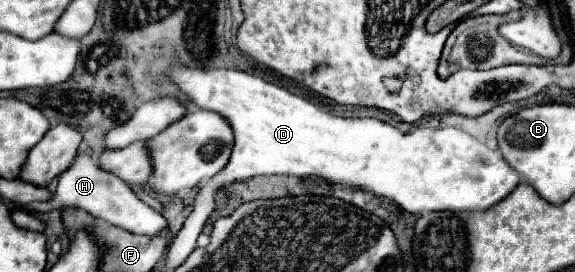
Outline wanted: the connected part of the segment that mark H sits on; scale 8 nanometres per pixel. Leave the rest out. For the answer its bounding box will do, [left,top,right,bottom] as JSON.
[52,155,168,237]

